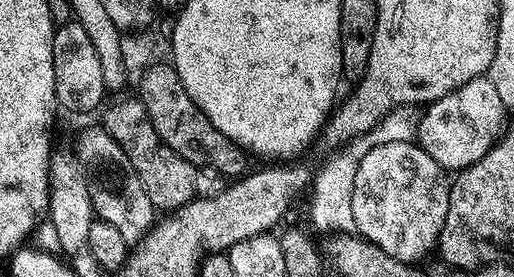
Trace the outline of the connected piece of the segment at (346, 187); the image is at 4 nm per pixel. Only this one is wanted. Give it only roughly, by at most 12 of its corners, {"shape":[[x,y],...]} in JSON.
{"shape":[[398,105],[351,137],[312,179],[310,215],[320,229],[353,228],[351,198],[366,153],[419,132]]}

